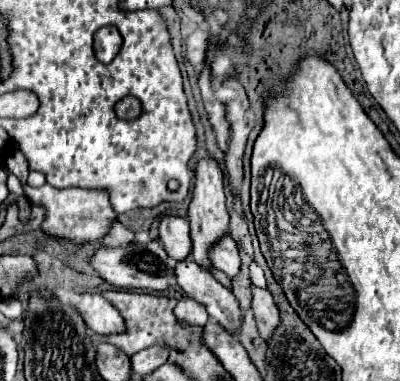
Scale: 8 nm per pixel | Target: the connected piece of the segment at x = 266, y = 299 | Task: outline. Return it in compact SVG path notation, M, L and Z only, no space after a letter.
M253 286L253 312L255 312L257 326L259 326L259 334L269 342L273 338L273 332L281 324L279 308L273 302L273 296L269 294L269 290L261 290Z

